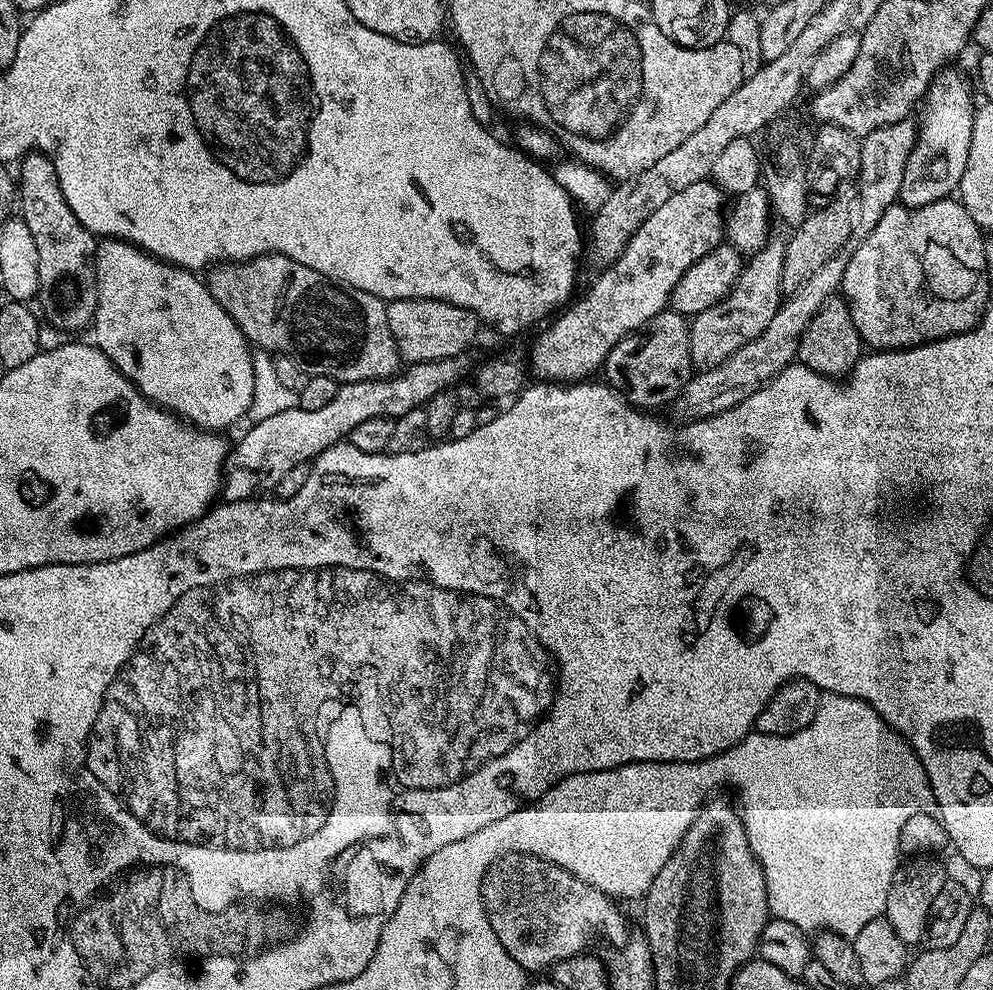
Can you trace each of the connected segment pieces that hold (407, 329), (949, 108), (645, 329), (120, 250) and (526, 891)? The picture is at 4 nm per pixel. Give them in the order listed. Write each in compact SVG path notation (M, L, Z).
M406 298L387 301L387 305L386 318L390 322L390 334L394 334L394 342L400 352L401 361L408 364L464 356L476 336L476 331L481 331L482 328L475 312L441 300Z
M944 68L937 73L935 79L929 85L929 89L925 95L921 110L922 116L918 119L918 132L920 137L917 139L917 151L922 151L922 154L914 154L909 157L906 170L903 171L902 186L899 188L898 200L903 207L907 208L921 208L924 205L933 204L934 201L945 199L949 197L960 184L961 176L965 173L966 162L969 160L970 137L973 133L973 114L976 109L975 102L972 102L972 92L967 80L955 68Z
M665 310L650 318L637 330L630 333L604 360L602 376L607 383L611 384L621 396L632 406L640 410L660 410L663 404L671 405L679 398L681 390L688 385L688 381L694 375L694 365L690 354L690 334L688 329L689 321L685 317L679 316L676 312Z
M101 239L96 245L96 319L94 321L96 337L94 337L94 343L111 358L116 369L151 403L159 404L161 408L201 430L224 430L220 428L228 428L231 424L238 423L243 416L247 417L251 413L254 398L254 366L252 365L254 352L242 334L242 330L234 322L234 318L230 318L230 314L226 314L224 307L214 298L214 294L210 294L207 283L196 276L199 275L195 271L178 268L175 264L167 264L165 260L149 256L136 245L129 244L127 240Z
M509 854L495 860L486 870L484 881L480 887L484 899L484 913L490 918L490 926L494 926L494 934L498 934L498 942L518 962L518 966L524 968L525 973L540 972L551 969L559 960L565 960L571 956L579 956L591 940L599 936L605 936L612 946L623 946L628 943L630 933L624 916L613 897L605 892L599 892L594 886L582 882L563 864L555 864L549 860L543 860L541 856L527 854Z

